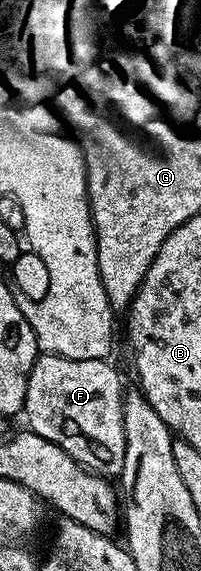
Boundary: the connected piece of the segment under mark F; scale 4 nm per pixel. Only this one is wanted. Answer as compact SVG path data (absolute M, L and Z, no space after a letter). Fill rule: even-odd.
M41 353L32 366L26 384L26 400L23 417L28 417L27 429L38 436L58 444L75 462L90 472L100 474L109 480L123 475L126 460L126 432L124 431L124 395L126 386L120 383L120 374L111 366L111 361L70 360L66 356Z

